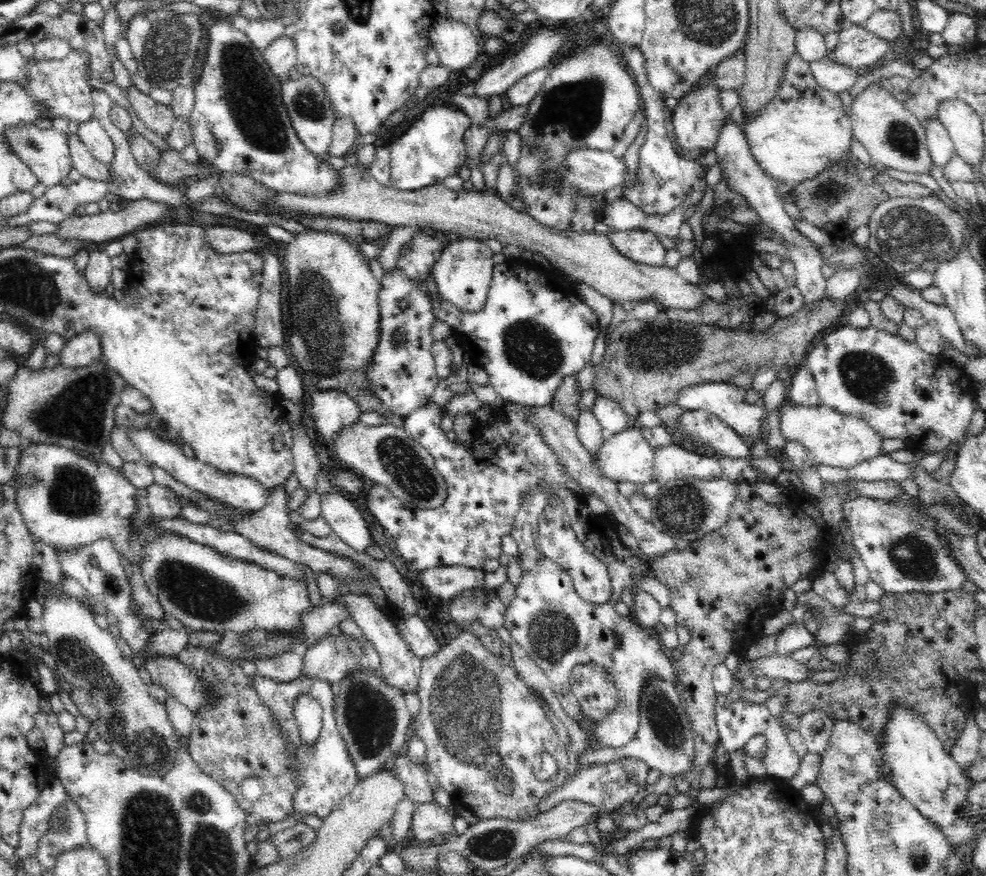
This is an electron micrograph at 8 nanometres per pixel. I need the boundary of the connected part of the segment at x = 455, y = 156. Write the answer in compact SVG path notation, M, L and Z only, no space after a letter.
M446 105L429 106L410 128L389 147L390 182L398 190L420 190L442 183L450 175L458 175L467 158L465 133L471 128L471 119L464 111Z

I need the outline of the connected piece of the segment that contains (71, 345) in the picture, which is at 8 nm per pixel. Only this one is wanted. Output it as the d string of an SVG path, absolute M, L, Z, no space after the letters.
M86 330L67 339L59 352L60 365L68 368L82 368L102 360L102 347L99 336L93 330Z

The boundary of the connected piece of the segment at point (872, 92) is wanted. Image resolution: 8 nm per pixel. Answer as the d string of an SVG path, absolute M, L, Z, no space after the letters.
M884 78L866 86L865 90L852 99L847 111L853 137L862 143L877 166L881 166L881 170L896 168L904 172L929 174L933 160L928 150L924 124L906 109L903 102L894 97L894 91Z

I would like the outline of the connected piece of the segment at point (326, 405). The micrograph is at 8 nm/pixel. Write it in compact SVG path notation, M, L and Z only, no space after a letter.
M342 389L316 391L312 396L310 414L314 424L326 442L332 444L338 431L358 421L358 403Z

